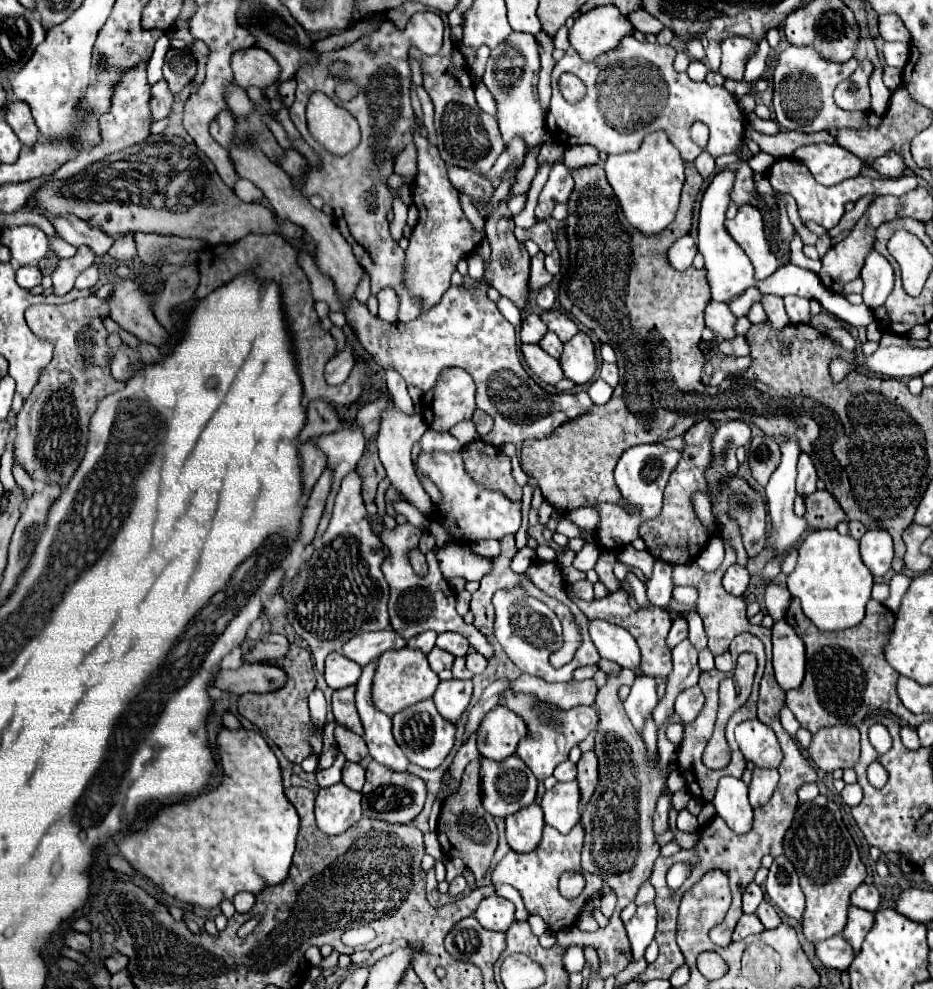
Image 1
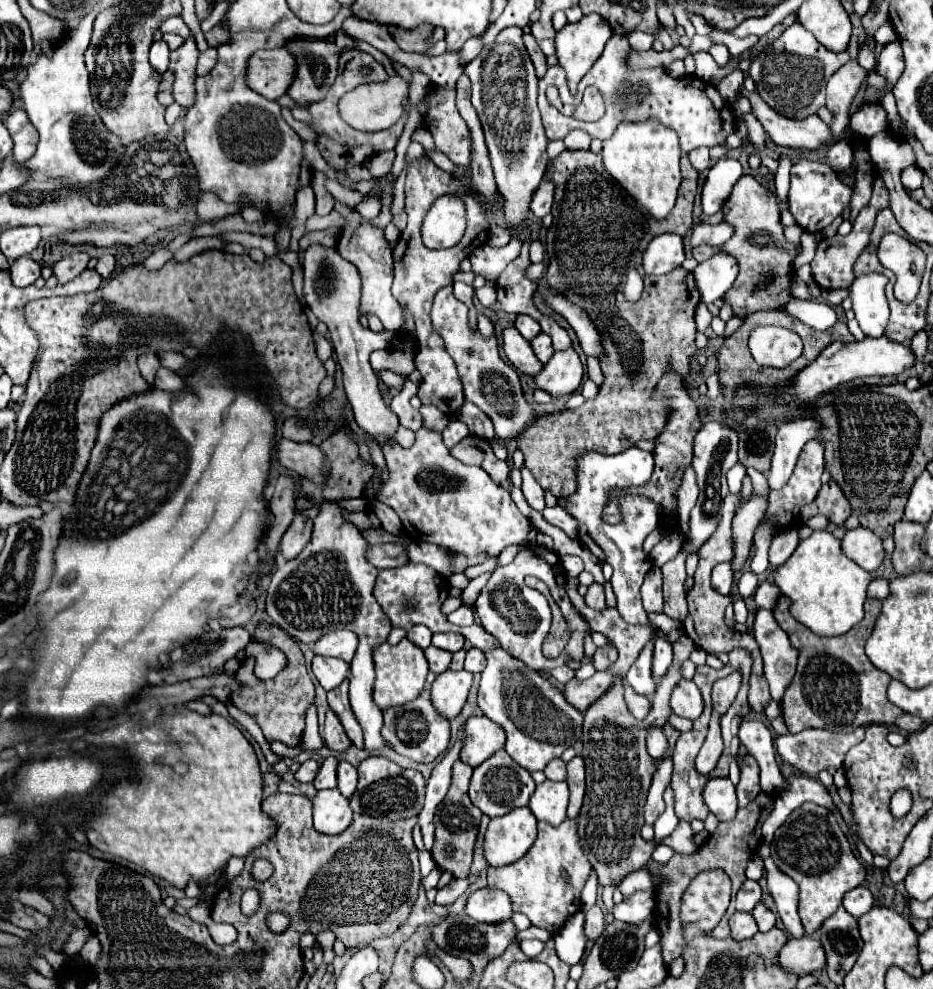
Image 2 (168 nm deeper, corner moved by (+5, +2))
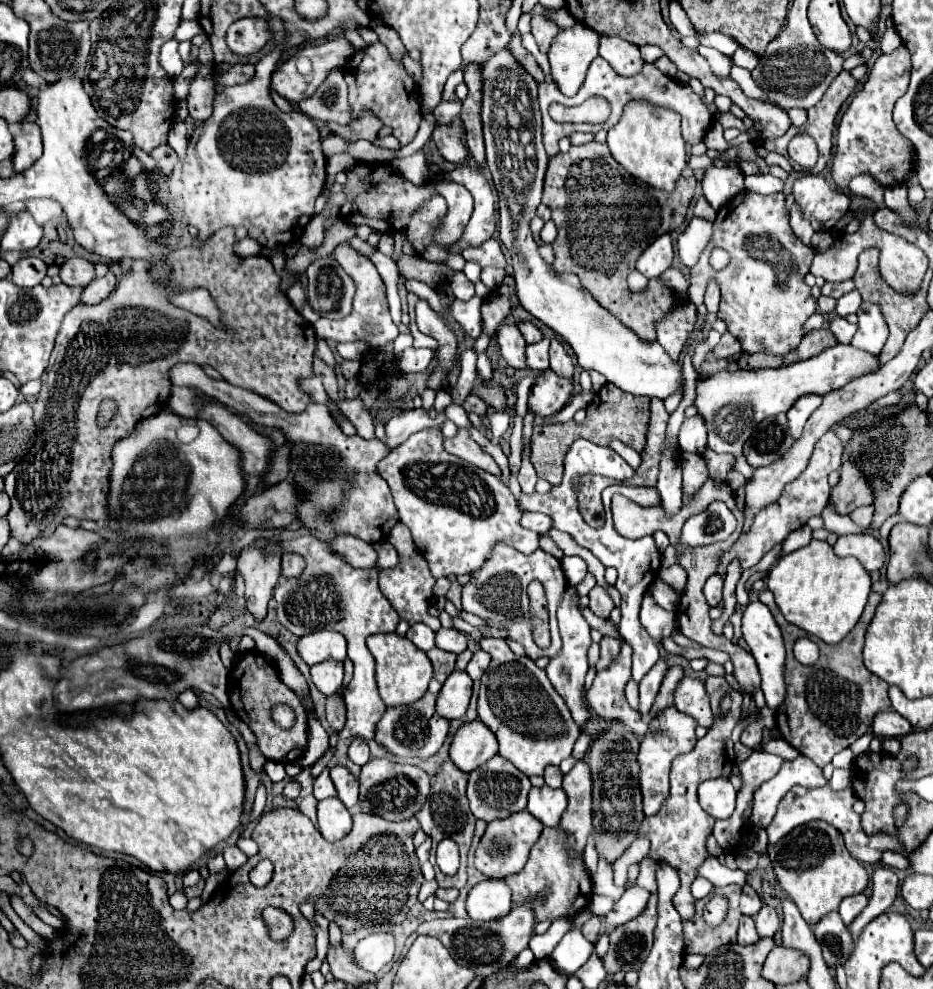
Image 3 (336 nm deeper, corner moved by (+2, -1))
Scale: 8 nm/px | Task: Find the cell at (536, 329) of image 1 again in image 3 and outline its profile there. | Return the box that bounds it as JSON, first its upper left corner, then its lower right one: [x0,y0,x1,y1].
[516,321,542,343]

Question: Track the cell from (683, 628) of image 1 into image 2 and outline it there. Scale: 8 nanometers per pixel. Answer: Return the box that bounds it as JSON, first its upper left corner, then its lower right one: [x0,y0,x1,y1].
[653,636,673,678]

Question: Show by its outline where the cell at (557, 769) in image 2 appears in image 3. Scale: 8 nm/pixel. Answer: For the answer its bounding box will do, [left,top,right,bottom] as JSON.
[544,765,562,787]

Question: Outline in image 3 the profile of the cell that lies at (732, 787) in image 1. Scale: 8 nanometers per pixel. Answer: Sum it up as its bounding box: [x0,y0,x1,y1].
[698,779,736,819]

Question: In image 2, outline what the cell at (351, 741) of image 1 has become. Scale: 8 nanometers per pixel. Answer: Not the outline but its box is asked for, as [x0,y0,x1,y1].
[323,710,351,752]

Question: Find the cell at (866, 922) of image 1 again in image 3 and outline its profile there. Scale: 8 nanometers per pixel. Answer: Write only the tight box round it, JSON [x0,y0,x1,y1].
[814,911,854,969]

